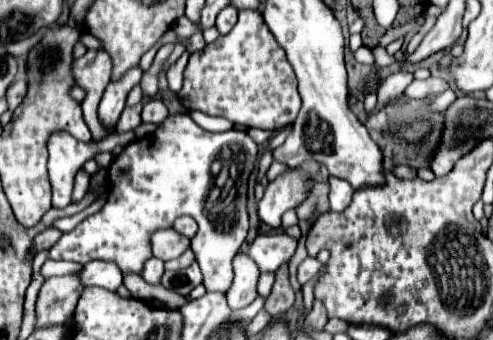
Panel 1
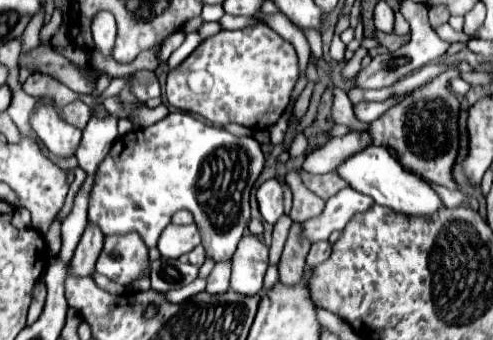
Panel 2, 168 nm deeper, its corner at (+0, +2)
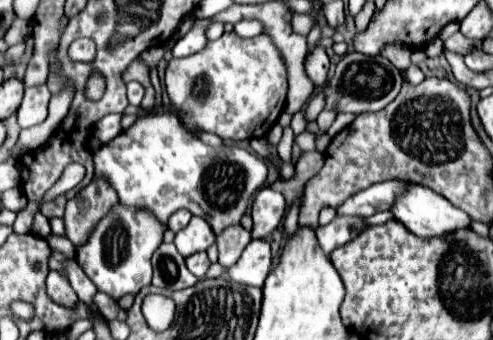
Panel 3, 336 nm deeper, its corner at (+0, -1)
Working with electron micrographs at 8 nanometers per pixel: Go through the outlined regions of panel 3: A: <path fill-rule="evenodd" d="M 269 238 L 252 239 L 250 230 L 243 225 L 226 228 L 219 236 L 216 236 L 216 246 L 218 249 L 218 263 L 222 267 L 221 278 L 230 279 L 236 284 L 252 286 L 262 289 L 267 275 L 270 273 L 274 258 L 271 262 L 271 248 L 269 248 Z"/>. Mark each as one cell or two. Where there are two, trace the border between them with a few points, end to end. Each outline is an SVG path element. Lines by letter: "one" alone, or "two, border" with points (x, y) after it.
A: two, border (251, 238), (244, 246), (237, 261), (227, 271), (228, 278)

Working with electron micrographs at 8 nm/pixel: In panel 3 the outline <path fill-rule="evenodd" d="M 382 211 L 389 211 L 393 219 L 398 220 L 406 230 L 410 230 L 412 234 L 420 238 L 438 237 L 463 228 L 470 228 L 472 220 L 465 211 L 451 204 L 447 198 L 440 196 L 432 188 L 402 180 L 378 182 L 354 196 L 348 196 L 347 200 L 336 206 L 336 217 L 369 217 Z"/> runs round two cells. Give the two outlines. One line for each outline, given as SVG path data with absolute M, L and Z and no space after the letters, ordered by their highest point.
M387 180L373 184L354 196L348 196L347 200L336 206L336 217L369 217L374 216L376 212L389 211L392 201L395 201L395 197L399 196L409 183Z
M409 183L405 189L402 189L402 193L395 197L395 201L392 201L389 207L389 213L392 214L393 219L403 224L406 230L410 230L420 238L438 237L463 228L470 228L472 220L465 211L451 204L447 198L440 196L432 188L415 183Z

